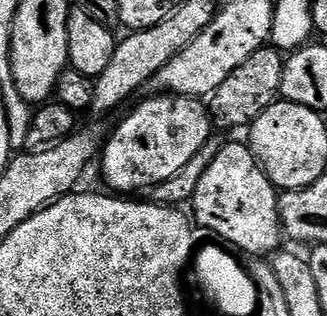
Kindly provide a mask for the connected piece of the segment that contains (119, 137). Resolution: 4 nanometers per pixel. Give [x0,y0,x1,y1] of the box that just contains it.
[102,96,214,189]

